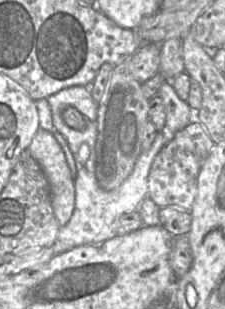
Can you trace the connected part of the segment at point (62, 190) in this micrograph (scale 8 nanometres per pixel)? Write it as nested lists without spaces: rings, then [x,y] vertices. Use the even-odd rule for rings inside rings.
[[[41,128],[27,150],[47,177],[54,215],[59,226],[63,227],[69,222],[75,208],[75,184],[64,151],[54,135]]]

